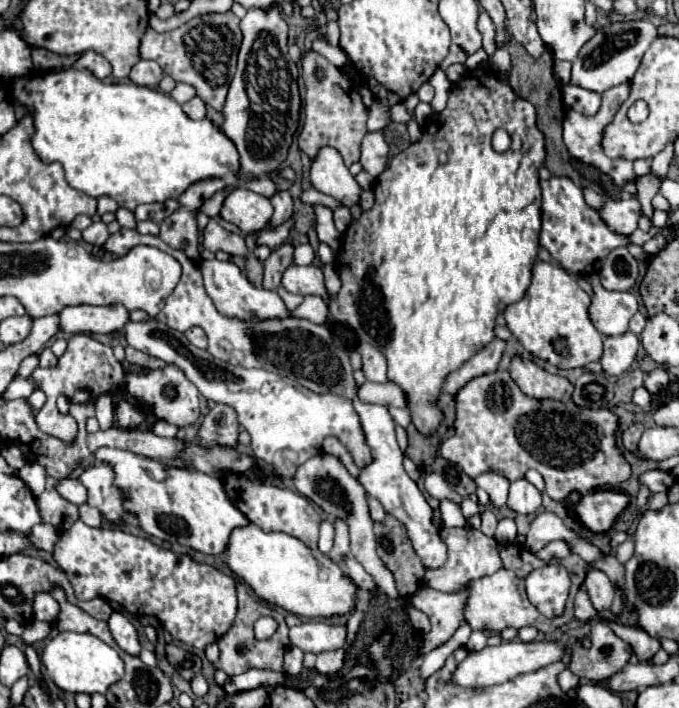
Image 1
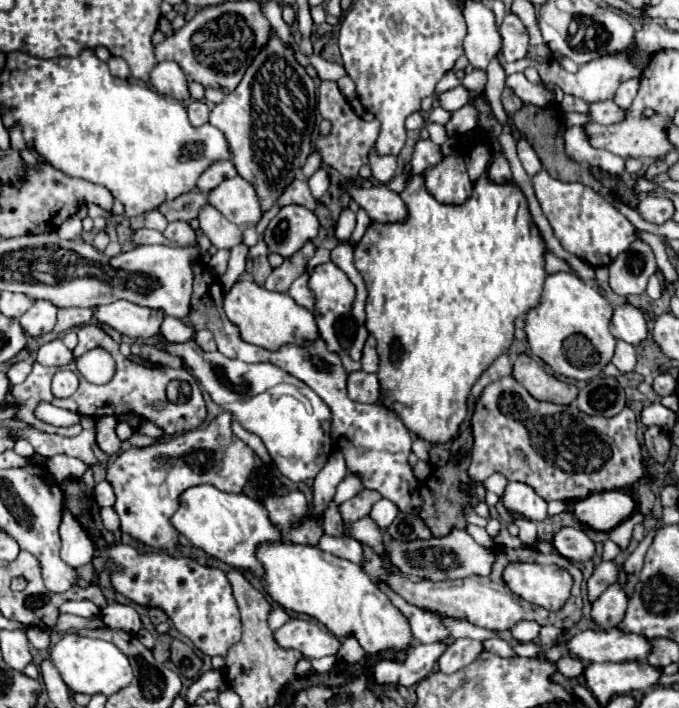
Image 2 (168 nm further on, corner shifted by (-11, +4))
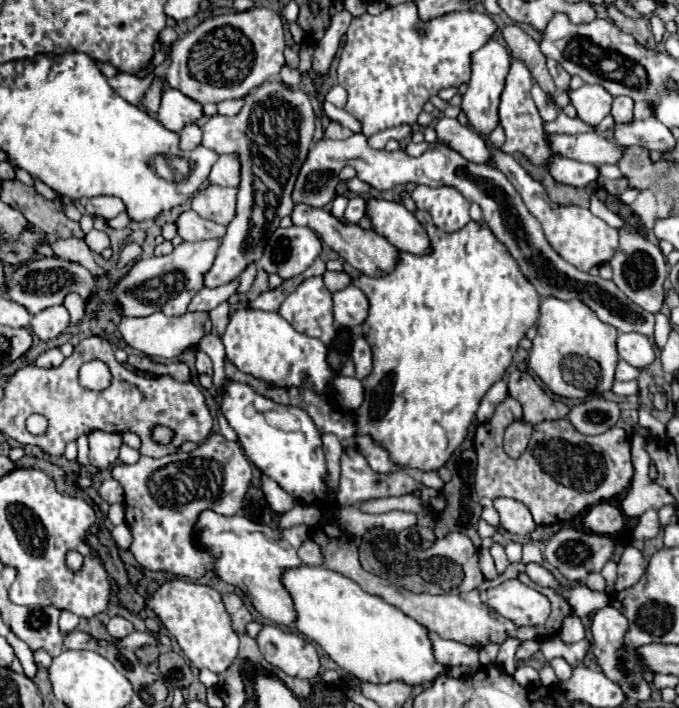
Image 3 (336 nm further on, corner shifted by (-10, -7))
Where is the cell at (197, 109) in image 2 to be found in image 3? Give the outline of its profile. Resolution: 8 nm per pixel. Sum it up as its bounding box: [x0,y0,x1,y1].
[179,124,201,150]

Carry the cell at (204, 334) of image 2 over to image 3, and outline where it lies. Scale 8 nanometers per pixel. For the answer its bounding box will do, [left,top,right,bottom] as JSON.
[197,352,213,374]

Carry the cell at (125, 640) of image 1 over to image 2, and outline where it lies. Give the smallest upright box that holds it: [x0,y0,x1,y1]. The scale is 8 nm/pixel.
[102,603,142,635]

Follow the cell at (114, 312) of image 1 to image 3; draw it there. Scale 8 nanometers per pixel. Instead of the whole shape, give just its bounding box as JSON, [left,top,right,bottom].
[119,312,211,358]

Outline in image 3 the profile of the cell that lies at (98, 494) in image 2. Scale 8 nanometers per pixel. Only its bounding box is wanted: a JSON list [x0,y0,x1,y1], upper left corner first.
[109,504,125,526]

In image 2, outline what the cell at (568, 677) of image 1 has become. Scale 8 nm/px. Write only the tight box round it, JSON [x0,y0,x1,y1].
[556,657,584,677]

